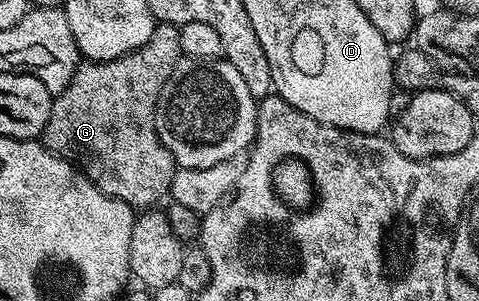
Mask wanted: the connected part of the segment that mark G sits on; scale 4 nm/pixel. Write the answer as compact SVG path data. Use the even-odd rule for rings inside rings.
M157 22L146 45L114 61L81 62L70 85L66 85L66 89L53 98L50 117L44 126L42 142L48 150L79 167L93 185L102 189L102 193L118 201L126 201L133 209L155 208L159 204L156 202L171 192L172 178L178 170L156 132L156 106L170 73L182 58L178 45L179 32L177 24Z

